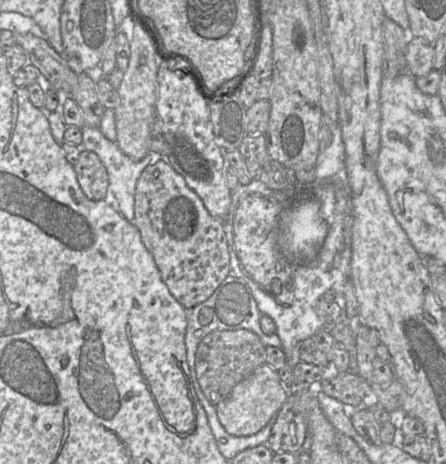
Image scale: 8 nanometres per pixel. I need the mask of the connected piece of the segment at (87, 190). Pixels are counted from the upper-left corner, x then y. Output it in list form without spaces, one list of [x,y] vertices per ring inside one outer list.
[[[81,150],[73,171],[85,198],[95,202],[104,200],[109,188],[108,173],[94,152]]]

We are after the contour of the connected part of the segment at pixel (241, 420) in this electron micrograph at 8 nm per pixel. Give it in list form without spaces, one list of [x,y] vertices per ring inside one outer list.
[[[264,363],[239,382],[225,400],[215,405],[217,417],[229,434],[251,436],[264,428],[273,415],[277,415],[289,395],[278,372]]]

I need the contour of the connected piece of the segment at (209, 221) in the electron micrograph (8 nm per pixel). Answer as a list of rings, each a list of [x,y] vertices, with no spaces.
[[[165,159],[149,164],[142,171],[136,185],[134,210],[132,225],[151,254],[169,292],[185,309],[191,310],[207,300],[230,275],[230,253],[223,221],[210,215],[201,198]]]

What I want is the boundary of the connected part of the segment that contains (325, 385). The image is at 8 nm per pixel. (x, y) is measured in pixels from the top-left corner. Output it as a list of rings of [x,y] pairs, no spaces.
[[[349,372],[339,373],[334,378],[322,379],[322,391],[343,404],[358,406],[371,390],[362,377]]]

